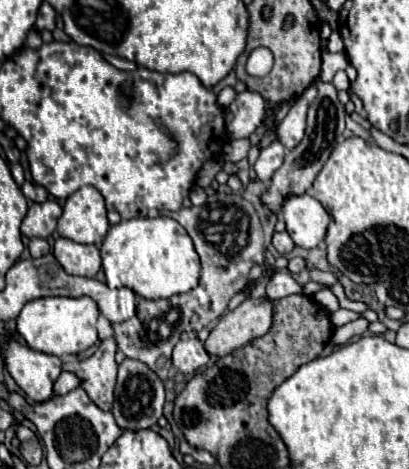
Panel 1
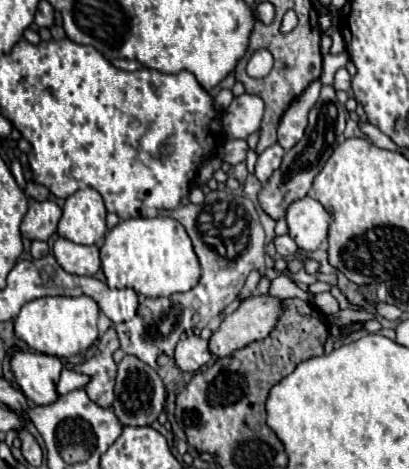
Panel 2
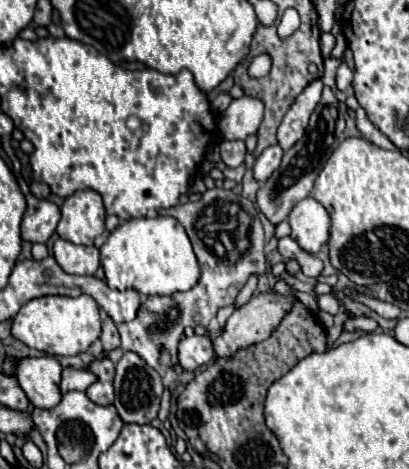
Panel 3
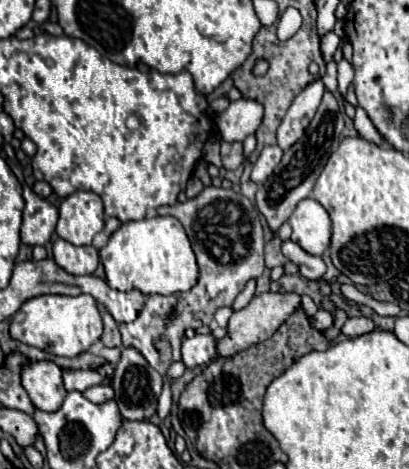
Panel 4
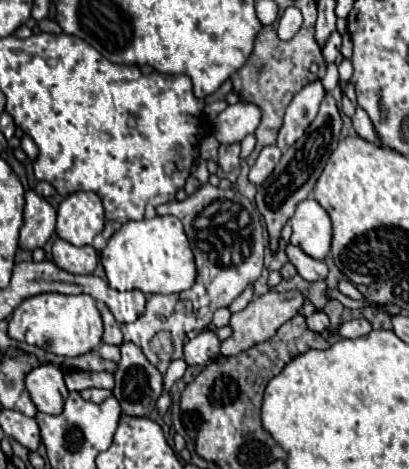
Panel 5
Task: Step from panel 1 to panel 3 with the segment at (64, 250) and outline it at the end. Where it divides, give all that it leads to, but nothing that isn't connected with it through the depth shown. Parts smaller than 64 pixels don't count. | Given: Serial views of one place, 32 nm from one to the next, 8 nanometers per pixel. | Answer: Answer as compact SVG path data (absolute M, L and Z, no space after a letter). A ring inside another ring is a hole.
M58 238L54 242L54 258L68 274L94 274L100 266L100 256L96 246L78 246L68 240Z

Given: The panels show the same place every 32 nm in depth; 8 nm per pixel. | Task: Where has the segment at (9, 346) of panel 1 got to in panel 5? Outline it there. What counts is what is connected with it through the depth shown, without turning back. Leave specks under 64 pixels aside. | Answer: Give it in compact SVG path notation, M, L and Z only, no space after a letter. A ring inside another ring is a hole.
M40 364L26 372L26 390L40 412L56 414L64 406L68 390L64 386L62 370L54 364Z

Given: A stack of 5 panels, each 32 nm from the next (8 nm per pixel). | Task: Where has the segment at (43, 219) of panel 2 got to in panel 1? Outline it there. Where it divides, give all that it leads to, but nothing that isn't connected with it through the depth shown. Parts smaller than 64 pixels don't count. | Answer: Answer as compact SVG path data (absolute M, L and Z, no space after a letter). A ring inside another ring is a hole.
M46 200L44 204L30 204L28 214L22 222L22 234L28 238L48 238L56 230L60 214L62 206L56 200Z

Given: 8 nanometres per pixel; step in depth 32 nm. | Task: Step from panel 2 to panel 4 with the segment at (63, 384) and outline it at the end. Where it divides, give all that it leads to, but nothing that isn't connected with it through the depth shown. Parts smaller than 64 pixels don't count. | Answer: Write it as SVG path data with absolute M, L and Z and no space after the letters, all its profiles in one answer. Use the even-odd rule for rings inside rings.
M64 370L62 376L68 376L68 380L64 380L64 388L66 390L78 390L78 392L84 392L86 388L94 386L94 384L104 384L108 382L106 378L102 378L98 372L94 370Z

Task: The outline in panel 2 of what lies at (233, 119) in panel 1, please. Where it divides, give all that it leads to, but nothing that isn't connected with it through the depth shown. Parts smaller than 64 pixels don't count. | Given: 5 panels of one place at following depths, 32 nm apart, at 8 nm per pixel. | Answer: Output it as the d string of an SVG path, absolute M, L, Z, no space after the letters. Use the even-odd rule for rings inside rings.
M240 94L222 114L222 128L228 138L248 138L260 128L262 100L256 94Z

